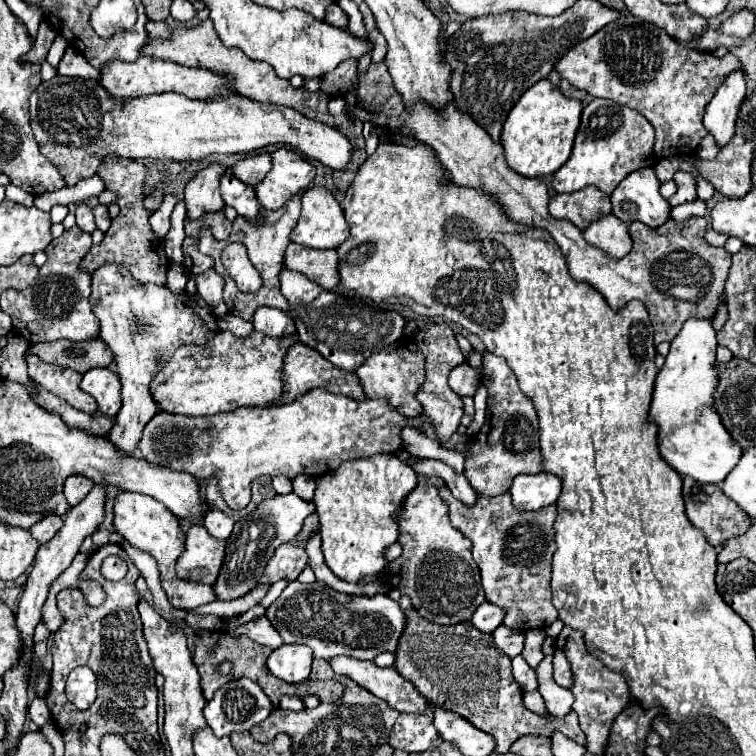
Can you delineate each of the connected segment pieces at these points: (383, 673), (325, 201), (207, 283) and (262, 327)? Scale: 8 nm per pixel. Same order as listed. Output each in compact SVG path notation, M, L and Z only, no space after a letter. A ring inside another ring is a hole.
M336 656L330 660L336 674L346 674L362 688L382 698L398 712L424 712L426 702L420 698L416 688L402 678L394 668L380 668L370 660L352 660L350 656Z
M312 186L302 196L302 214L290 240L308 248L338 248L348 238L348 224L334 194Z
M206 270L202 274L196 274L196 296L208 304L208 308L218 308L218 318L225 316L228 308L222 300L222 288L224 288L224 278L214 270Z
M258 308L252 324L258 332L264 332L270 338L284 338L296 334L296 326L290 320L290 316L276 308Z

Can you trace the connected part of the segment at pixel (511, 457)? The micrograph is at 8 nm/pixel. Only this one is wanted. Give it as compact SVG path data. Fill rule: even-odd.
M490 352L484 354L484 384L486 384L488 394L490 394L488 400L492 400L492 410L488 412L488 418L486 418L486 424L484 424L482 432L478 432L472 440L460 442L456 446L456 450L464 450L464 446L468 450L464 474L470 482L470 486L484 496L498 496L498 494L508 492L508 488L512 486L512 480L518 474L538 474L538 472L542 472L542 468L540 468L540 442L538 442L538 416L536 416L532 400L520 392L516 374L510 372L508 364L500 356L494 356Z

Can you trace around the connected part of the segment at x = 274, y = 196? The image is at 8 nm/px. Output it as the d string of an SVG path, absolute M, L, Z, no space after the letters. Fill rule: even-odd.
M278 148L272 152L272 160L272 170L254 188L260 204L266 210L282 208L292 196L302 194L316 176L316 168L290 148Z

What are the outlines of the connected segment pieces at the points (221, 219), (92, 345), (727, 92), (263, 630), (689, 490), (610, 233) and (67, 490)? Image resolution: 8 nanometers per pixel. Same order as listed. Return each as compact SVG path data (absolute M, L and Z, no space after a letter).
M216 212L216 214L206 216L204 226L212 230L212 236L214 236L216 240L228 240L228 236L230 236L230 232L232 232L232 222L226 220L224 212Z
M100 338L84 340L84 342L56 340L56 342L32 344L28 350L28 356L30 354L38 354L44 362L54 362L66 368L76 368L82 374L96 366L106 368L114 360L112 350Z
M736 68L736 72L730 72L722 80L704 114L704 126L716 138L718 146L724 146L734 136L734 124L740 112L740 104L744 102L744 96L746 96L744 72L742 68Z
M260 616L260 618L252 620L252 622L240 624L240 626L236 626L236 628L228 628L226 632L228 632L230 636L242 636L242 634L246 634L248 638L252 638L252 640L256 640L258 644L268 646L268 648L272 648L272 650L282 644L280 634L276 632L276 628L272 626L272 622L270 622L266 616Z
M684 478L684 502L686 502L688 520L704 532L706 540L714 548L722 546L730 538L744 534L752 526L752 518L748 514L744 514L744 510L738 508L738 504L734 500L728 500L728 496L724 496L724 492L718 484L696 484L696 480L692 480L692 478Z
M614 214L594 220L584 230L584 238L612 258L622 258L632 250L632 238L628 234L628 226Z
M78 474L76 476L70 476L66 480L66 484L64 484L64 496L66 496L68 504L70 506L76 506L78 502L82 502L86 498L86 494L90 492L92 486L94 486L92 480L88 480L84 476L78 476Z

